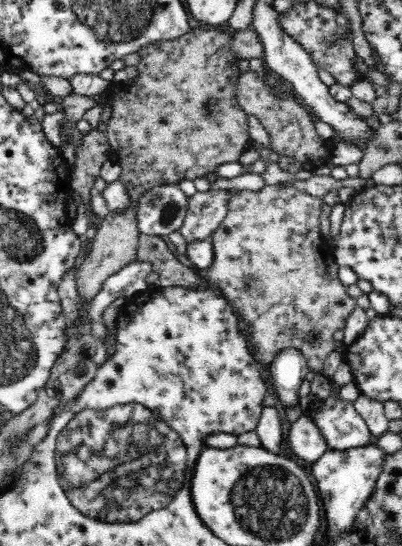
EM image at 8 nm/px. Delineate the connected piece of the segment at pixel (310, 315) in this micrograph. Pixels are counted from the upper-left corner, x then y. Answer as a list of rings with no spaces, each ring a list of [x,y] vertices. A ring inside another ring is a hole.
[[[263,185],[259,191],[252,190],[228,190],[228,200],[226,201],[226,216],[223,218],[221,225],[212,233],[213,250],[215,250],[215,261],[209,269],[201,272],[211,284],[220,291],[221,295],[226,298],[226,301],[235,309],[241,323],[243,331],[249,335],[250,345],[252,345],[253,353],[256,355],[256,360],[261,367],[269,368],[273,357],[279,354],[283,349],[299,349],[307,359],[307,365],[311,371],[321,373],[323,362],[328,355],[333,351],[333,333],[338,329],[345,327],[347,318],[354,311],[357,303],[347,294],[347,288],[341,285],[337,274],[338,263],[334,256],[334,249],[329,246],[327,240],[321,235],[319,229],[319,214],[322,200],[299,191],[291,185]]]

